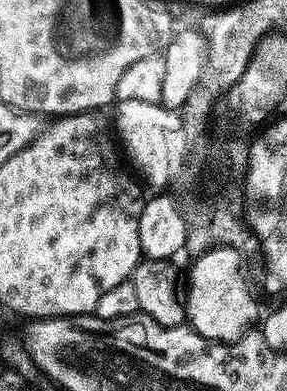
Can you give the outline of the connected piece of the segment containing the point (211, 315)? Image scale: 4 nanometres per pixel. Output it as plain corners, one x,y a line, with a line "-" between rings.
236,246
211,248
192,260
193,268
189,271
189,292
186,290
183,295
188,326
216,343
242,339
258,322
257,299
241,272
239,252

